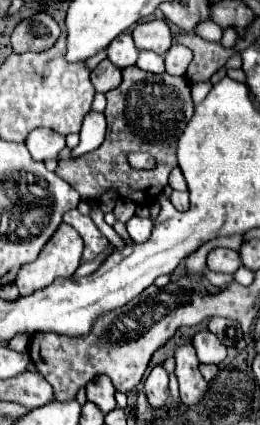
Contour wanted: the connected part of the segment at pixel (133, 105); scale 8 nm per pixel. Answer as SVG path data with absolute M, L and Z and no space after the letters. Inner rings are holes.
M139 67L123 69L123 83L105 93L107 107L107 137L91 153L81 155L79 159L59 161L55 173L67 181L81 199L99 199L105 191L117 191L119 197L133 201L135 205L151 205L157 201L157 195L163 193L167 177L173 167L177 167L175 147L177 139L183 133L185 125L193 117L191 85L185 77L173 77L169 73L153 75L141 71ZM129 151L147 151L155 157L157 167L151 171L135 171L127 161Z

